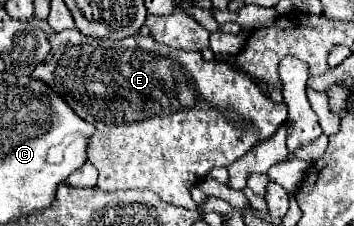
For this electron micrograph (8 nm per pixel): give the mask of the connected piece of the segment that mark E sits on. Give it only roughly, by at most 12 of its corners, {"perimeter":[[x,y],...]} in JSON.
{"perimeter":[[54,34],[32,78],[94,124],[106,192],[190,188],[288,118],[150,36]]}

